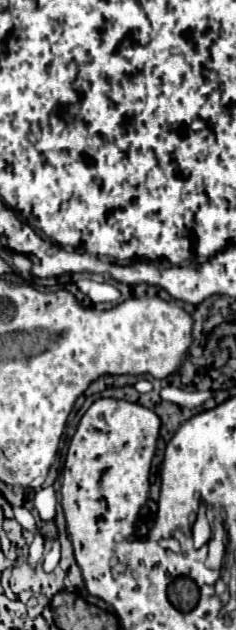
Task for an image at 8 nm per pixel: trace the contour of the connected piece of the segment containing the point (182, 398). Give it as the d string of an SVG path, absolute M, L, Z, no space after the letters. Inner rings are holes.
M173 385L161 389L162 400L188 408L201 406L206 400L212 398L213 394L214 392L210 390L187 392Z

